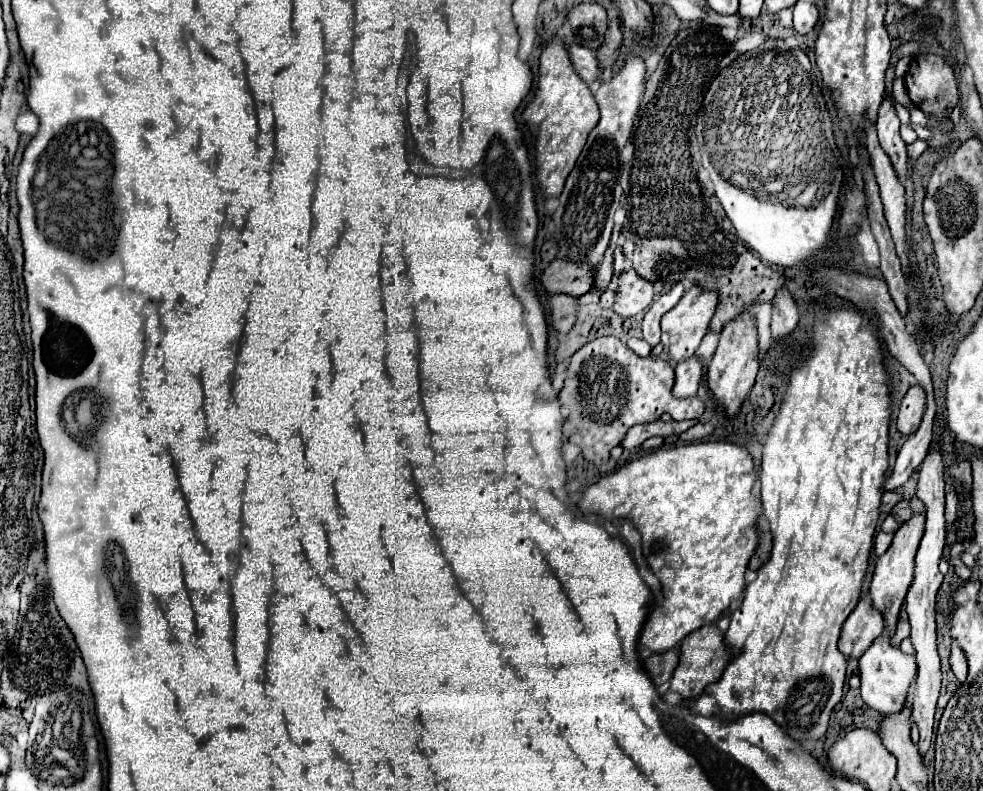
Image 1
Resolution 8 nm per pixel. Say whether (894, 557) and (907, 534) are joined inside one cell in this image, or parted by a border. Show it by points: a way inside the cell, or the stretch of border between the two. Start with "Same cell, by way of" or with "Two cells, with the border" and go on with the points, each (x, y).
Same cell, by way of (899, 546)

